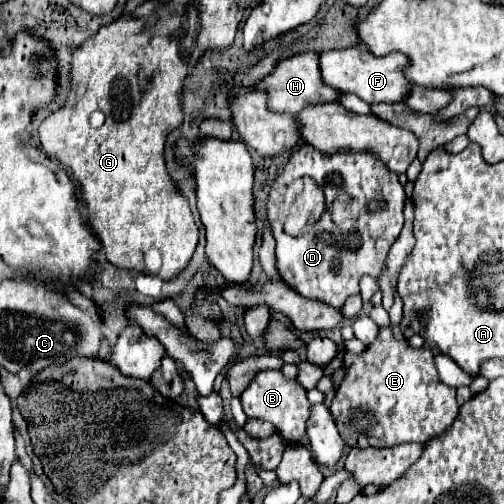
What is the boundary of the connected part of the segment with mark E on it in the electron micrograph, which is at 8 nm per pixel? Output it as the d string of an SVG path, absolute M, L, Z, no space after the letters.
M381 327L379 337L363 355L345 355L347 375L331 403L335 425L349 447L395 447L401 443L425 443L443 433L457 417L455 389L439 381L431 349L411 349L407 341L395 341L391 327Z

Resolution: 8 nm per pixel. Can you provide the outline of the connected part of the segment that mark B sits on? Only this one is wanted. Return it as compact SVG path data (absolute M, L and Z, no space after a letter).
M259 371L241 393L241 405L249 419L271 423L287 445L301 445L305 437L305 423L311 417L311 403L307 399L307 391L297 381L287 381L281 371Z

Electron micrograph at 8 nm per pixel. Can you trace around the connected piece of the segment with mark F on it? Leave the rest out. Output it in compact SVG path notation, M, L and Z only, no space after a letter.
M363 45L343 49L343 51L327 51L321 53L321 77L323 83L329 87L343 91L343 93L353 93L367 101L369 105L377 103L403 103L413 87L413 83L407 79L405 69L409 67L409 59L405 55L393 53L385 57L371 55Z

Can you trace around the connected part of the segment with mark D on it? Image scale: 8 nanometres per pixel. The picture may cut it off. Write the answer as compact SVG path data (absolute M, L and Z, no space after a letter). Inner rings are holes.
M303 145L299 151L291 155L281 175L271 185L269 193L269 223L273 229L273 237L277 241L275 255L277 255L277 269L283 281L295 289L305 299L317 299L323 303L331 303L333 307L343 307L343 303L359 293L359 279L363 275L381 277L387 269L387 255L401 235L405 225L403 219L403 201L405 189L399 183L397 175L387 171L379 159L369 153L335 153L327 155L311 145ZM311 177L325 193L329 201L329 189L345 189L359 207L359 225L357 231L351 235L341 235L331 231L329 227L329 213L325 213L317 223L315 231L307 231L305 235L291 237L285 233L281 223L283 201L287 187L299 179Z

